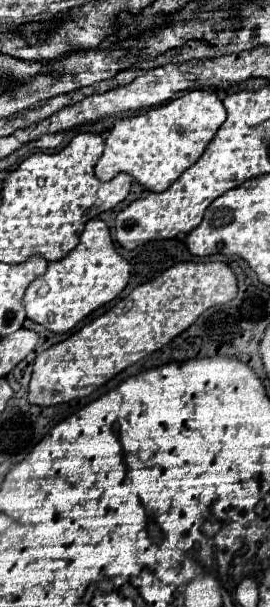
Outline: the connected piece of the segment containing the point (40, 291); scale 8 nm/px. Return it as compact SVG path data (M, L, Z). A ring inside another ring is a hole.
M92 219L86 223L80 243L62 261L48 263L46 273L30 285L24 295L26 317L52 333L66 333L94 309L116 299L128 285L128 279L130 265L116 253L106 223Z

